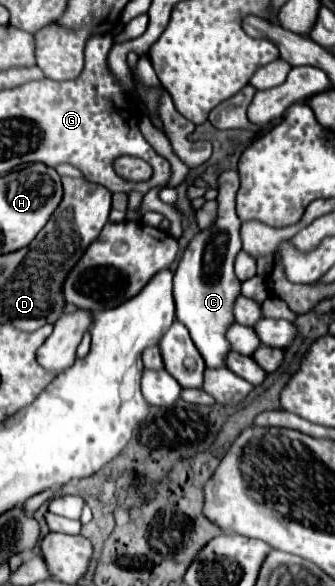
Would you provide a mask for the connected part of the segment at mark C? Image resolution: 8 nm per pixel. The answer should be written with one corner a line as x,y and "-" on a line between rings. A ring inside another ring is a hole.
224,170
218,178
218,220
216,224
192,238
184,250
178,270
174,272
174,302
176,318
188,328
198,352
202,354
206,368
224,368
226,356
232,352
232,346
226,338
228,328
234,320
234,304
240,296
240,280
234,274
234,258
240,252
238,224
236,214
236,192
240,186
238,172

